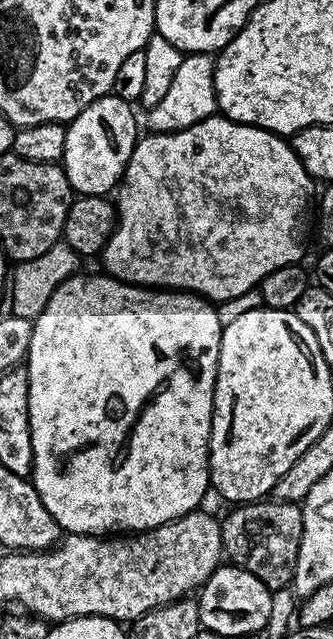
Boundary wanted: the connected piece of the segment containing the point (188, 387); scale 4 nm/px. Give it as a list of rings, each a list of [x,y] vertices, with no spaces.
[[[77,273],[68,278],[46,301],[46,309],[34,320],[32,336],[28,346],[28,420],[30,421],[30,437],[32,438],[32,474],[30,476],[36,487],[38,497],[42,497],[42,505],[50,509],[50,517],[65,532],[74,535],[98,535],[107,536],[109,533],[139,533],[152,531],[155,527],[161,527],[163,523],[169,523],[180,517],[185,511],[195,511],[204,499],[204,494],[210,491],[210,472],[208,469],[208,438],[212,436],[212,406],[214,405],[214,393],[216,392],[216,370],[218,369],[218,357],[220,356],[220,332],[222,326],[219,323],[217,308],[209,300],[193,295],[186,291],[175,289],[153,289],[150,287],[137,287],[134,283],[123,283],[121,279],[113,279],[107,273],[100,275],[83,275]]]

